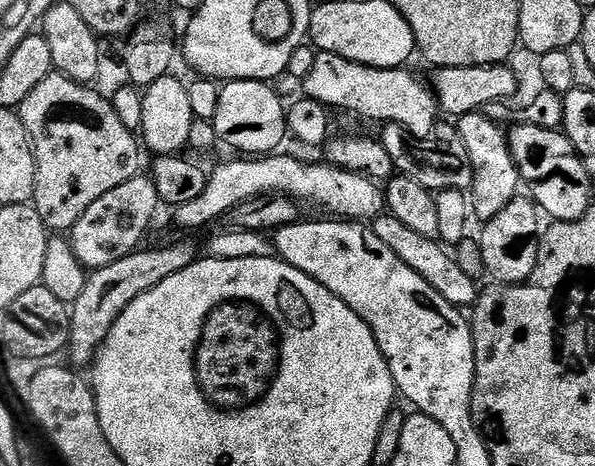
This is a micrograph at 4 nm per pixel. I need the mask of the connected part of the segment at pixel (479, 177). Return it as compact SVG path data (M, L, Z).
M485 112L465 113L457 118L456 128L468 147L468 155L474 164L474 188L472 190L472 213L479 222L491 221L514 197L519 196L520 178L510 143L504 129L501 129Z

